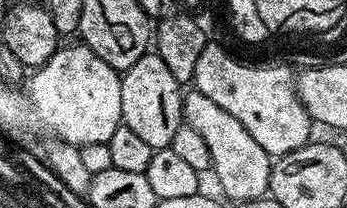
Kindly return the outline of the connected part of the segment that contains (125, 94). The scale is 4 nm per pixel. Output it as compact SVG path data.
M147 51L130 69L120 74L121 79L121 119L139 139L151 143L154 149L168 149L175 131L183 123L181 99L183 85L171 75L167 63L155 51Z

